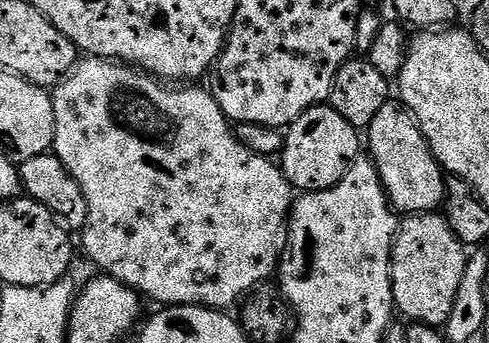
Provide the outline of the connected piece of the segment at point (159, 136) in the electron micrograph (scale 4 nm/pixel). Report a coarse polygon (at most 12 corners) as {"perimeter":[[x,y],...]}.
{"perimeter":[[89,56],[51,90],[84,253],[231,310],[294,190],[207,88]]}

